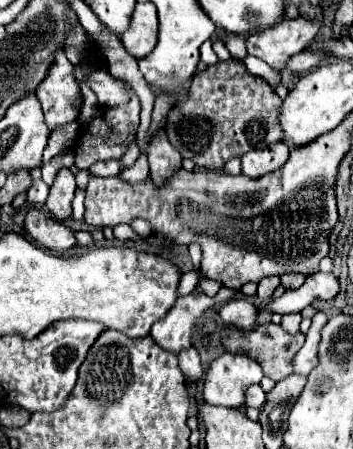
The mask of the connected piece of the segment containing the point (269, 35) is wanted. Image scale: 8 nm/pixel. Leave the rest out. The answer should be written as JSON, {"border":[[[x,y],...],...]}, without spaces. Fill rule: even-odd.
{"border":[[[310,17],[286,19],[272,29],[250,35],[246,39],[248,55],[254,55],[266,61],[270,67],[282,71],[288,57],[306,49],[306,45],[318,35],[320,27],[322,27],[320,19]]]}

